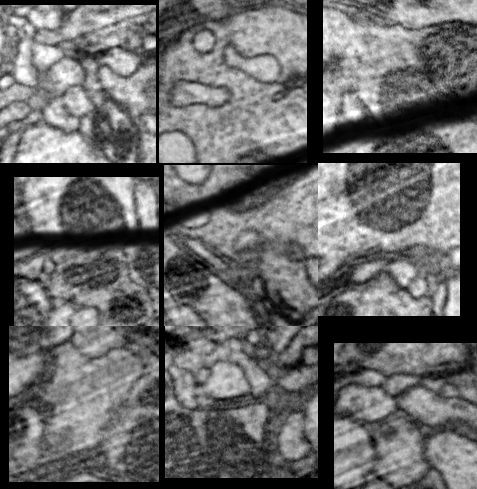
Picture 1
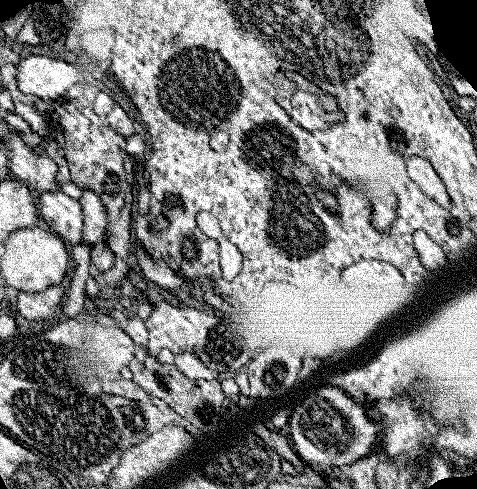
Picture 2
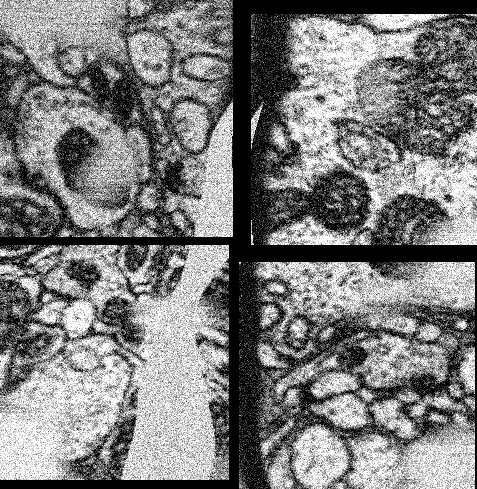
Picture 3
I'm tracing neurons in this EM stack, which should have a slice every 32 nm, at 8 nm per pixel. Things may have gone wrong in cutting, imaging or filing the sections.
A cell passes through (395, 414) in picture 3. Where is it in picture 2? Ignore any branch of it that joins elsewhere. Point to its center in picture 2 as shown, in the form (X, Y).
(39, 168)

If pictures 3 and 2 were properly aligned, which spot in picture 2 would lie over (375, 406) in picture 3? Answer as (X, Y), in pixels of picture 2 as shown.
(57, 185)

